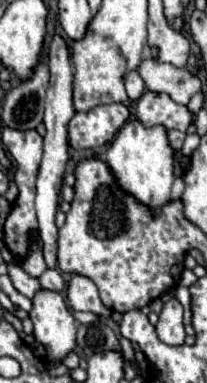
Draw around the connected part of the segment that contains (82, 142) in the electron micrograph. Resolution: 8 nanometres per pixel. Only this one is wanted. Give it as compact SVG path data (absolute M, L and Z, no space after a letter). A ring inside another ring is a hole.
M124 104L96 106L88 112L76 112L68 124L70 148L96 148L110 142L122 124L130 118Z

